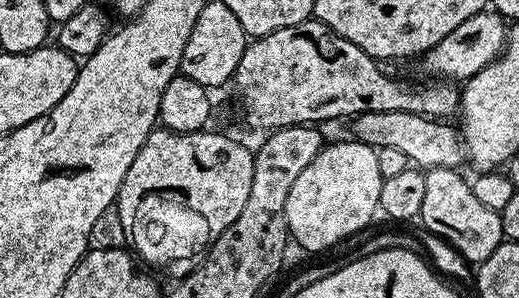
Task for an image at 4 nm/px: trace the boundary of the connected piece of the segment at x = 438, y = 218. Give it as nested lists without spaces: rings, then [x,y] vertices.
[[[427,168],[424,178],[424,206],[420,206],[420,224],[434,236],[447,240],[474,266],[482,264],[503,242],[502,214],[484,206],[476,198],[469,179],[461,176],[458,168]]]

